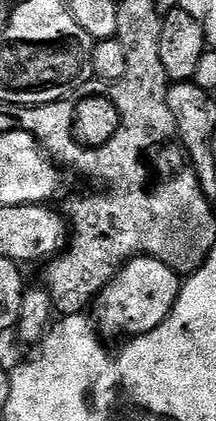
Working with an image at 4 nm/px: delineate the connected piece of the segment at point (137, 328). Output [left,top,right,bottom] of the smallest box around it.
[102,255,182,334]

